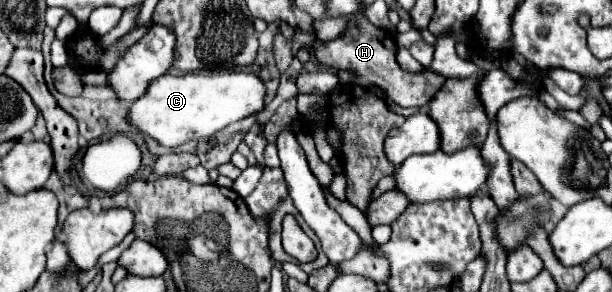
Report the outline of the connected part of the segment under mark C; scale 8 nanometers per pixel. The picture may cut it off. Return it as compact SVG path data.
M234 70L225 74L194 72L184 76L164 74L156 78L148 92L130 106L128 120L142 134L156 138L162 146L182 146L188 140L200 140L216 134L232 122L258 114L264 108L266 86L252 74Z

